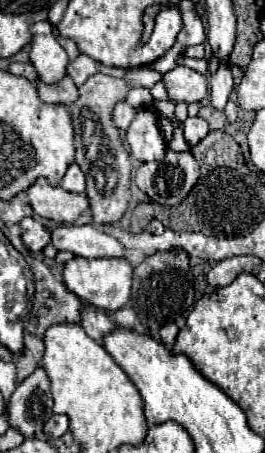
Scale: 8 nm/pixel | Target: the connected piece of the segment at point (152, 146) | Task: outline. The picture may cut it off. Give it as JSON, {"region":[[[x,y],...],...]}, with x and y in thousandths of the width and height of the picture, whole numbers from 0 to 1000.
{"region":[[[525,236],[502,272],[472,289],[472,311],[517,355],[608,355],[630,311],[600,289],[600,249],[577,236]]]}

